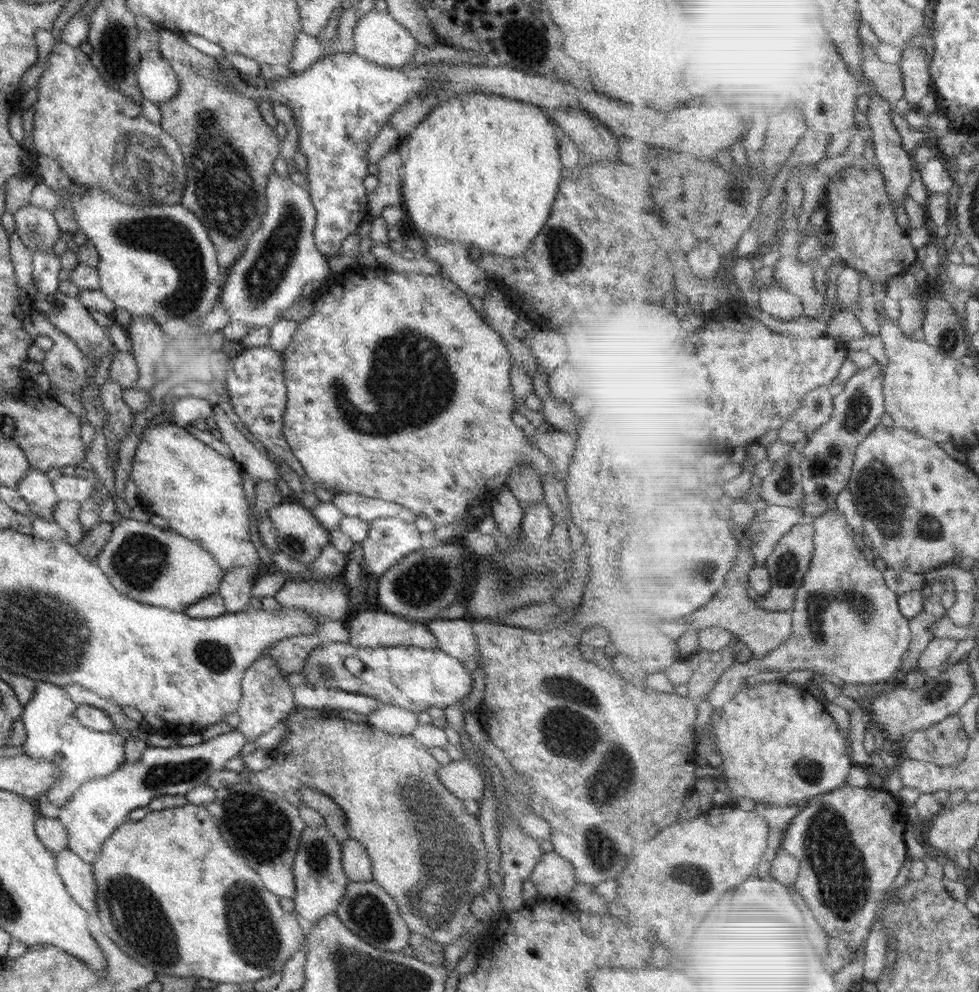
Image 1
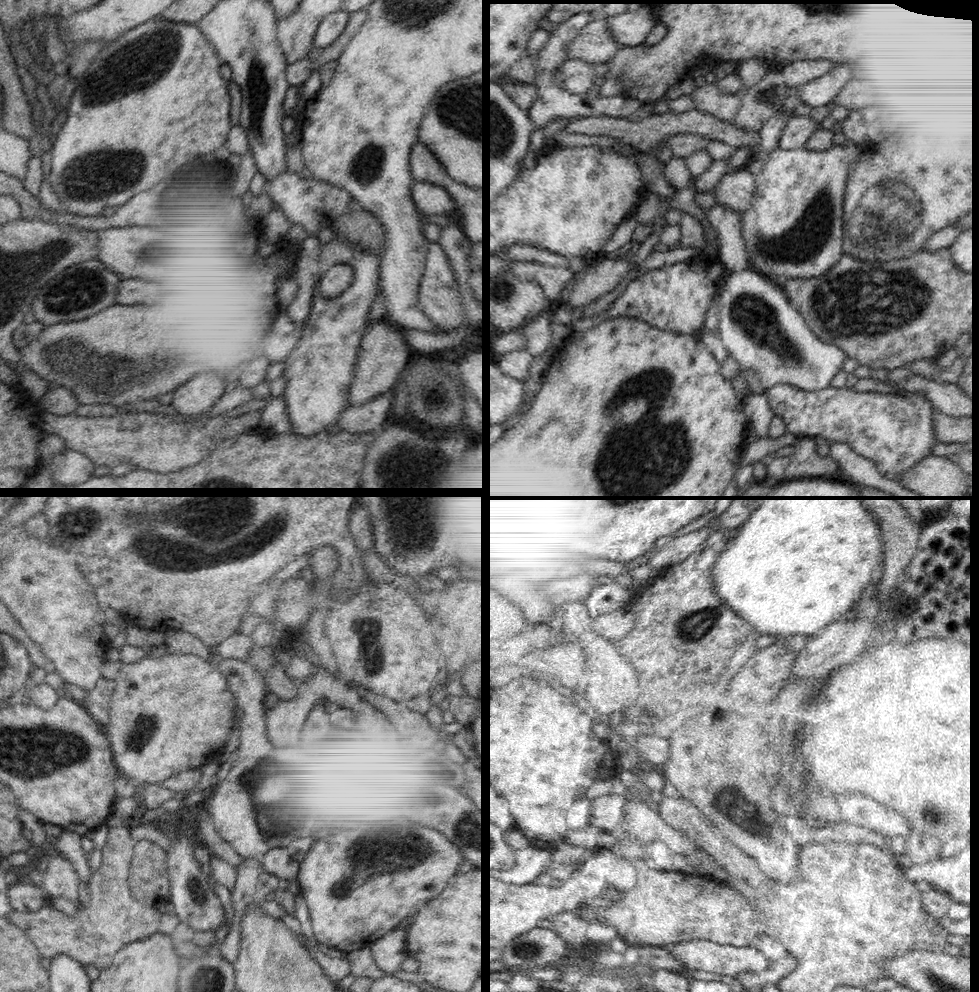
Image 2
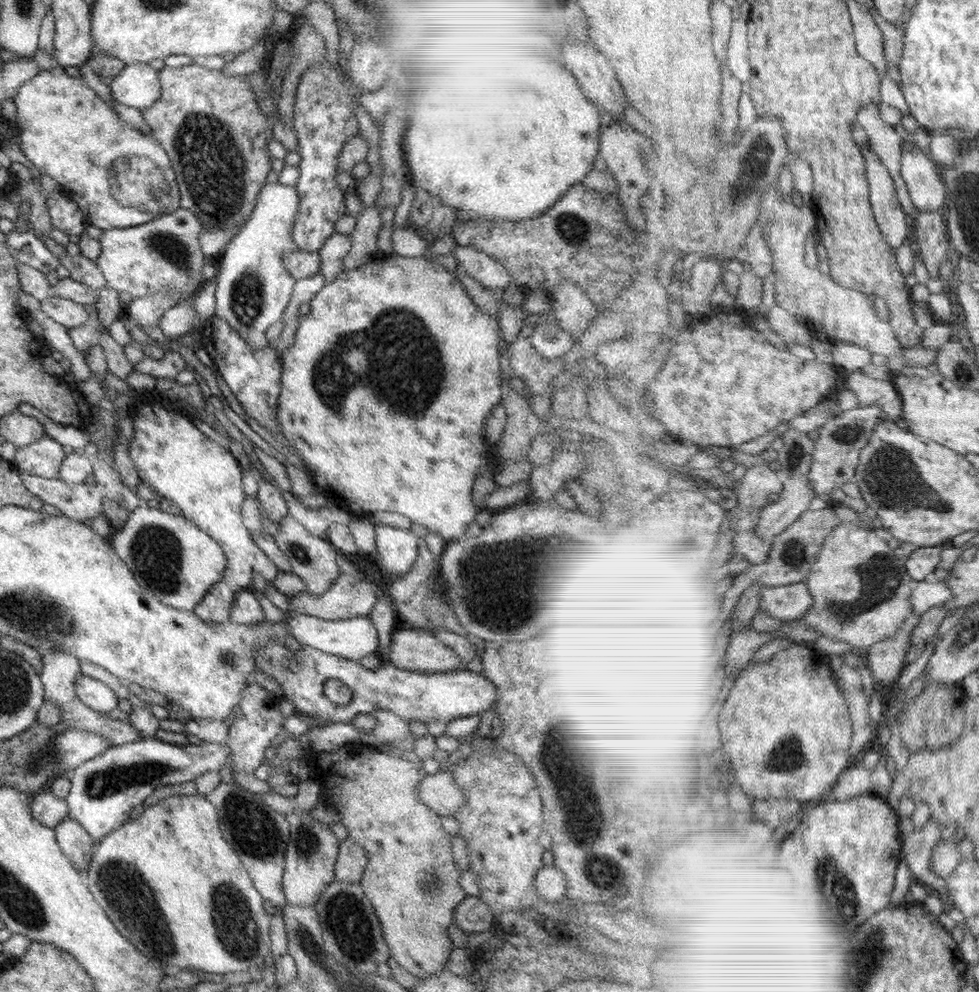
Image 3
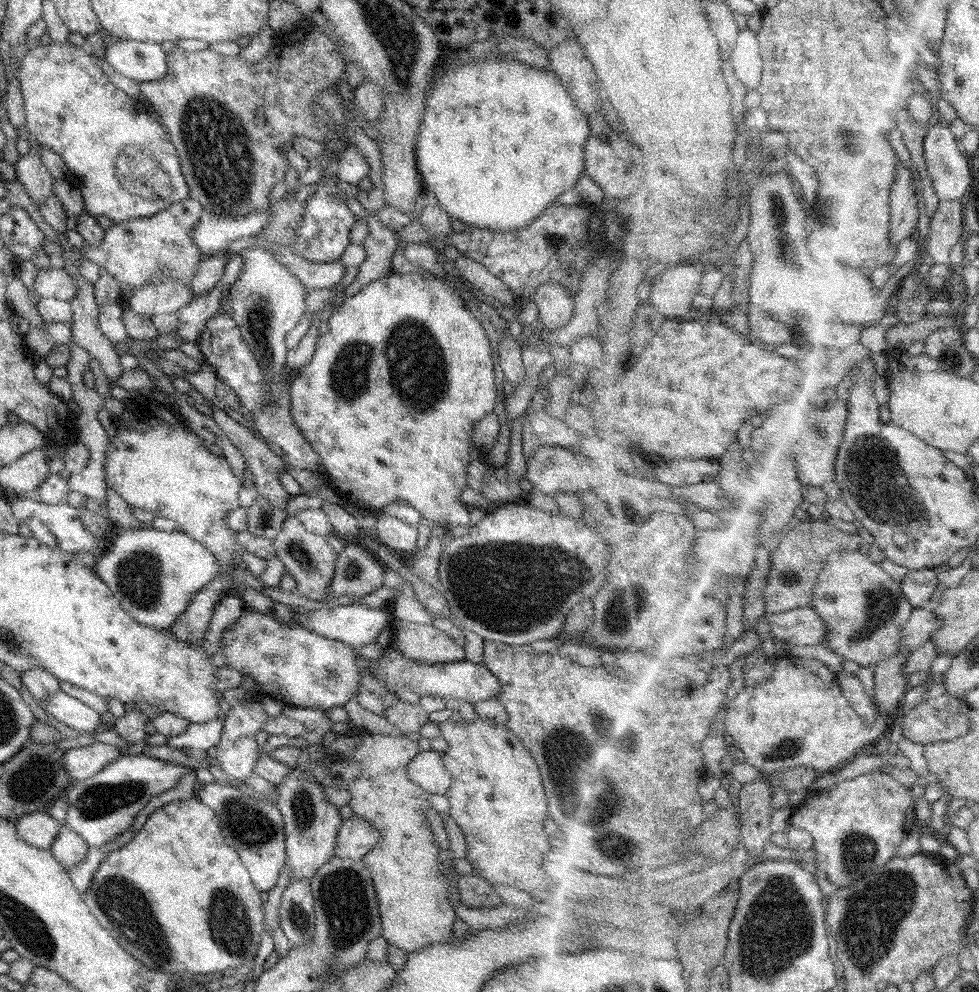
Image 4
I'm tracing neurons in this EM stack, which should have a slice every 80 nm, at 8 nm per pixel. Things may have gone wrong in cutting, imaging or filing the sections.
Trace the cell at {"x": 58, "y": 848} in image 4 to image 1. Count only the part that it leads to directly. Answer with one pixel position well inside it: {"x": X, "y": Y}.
{"x": 77, "y": 876}

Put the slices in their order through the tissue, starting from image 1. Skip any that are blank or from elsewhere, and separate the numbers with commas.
1, 2, 3, 4

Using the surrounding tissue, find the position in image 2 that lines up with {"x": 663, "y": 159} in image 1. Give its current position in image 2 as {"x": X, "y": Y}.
{"x": 768, "y": 736}

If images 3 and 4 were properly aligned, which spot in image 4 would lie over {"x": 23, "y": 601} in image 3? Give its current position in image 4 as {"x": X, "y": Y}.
{"x": 2, "y": 628}

